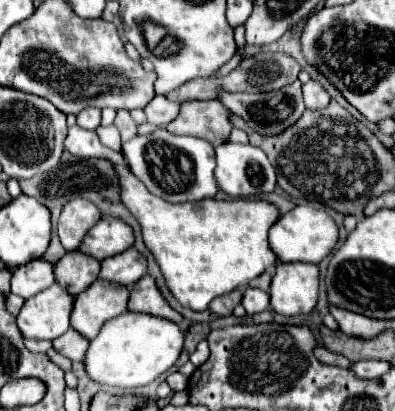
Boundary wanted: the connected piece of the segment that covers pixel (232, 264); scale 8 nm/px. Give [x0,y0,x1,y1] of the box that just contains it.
[65,126,279,312]

